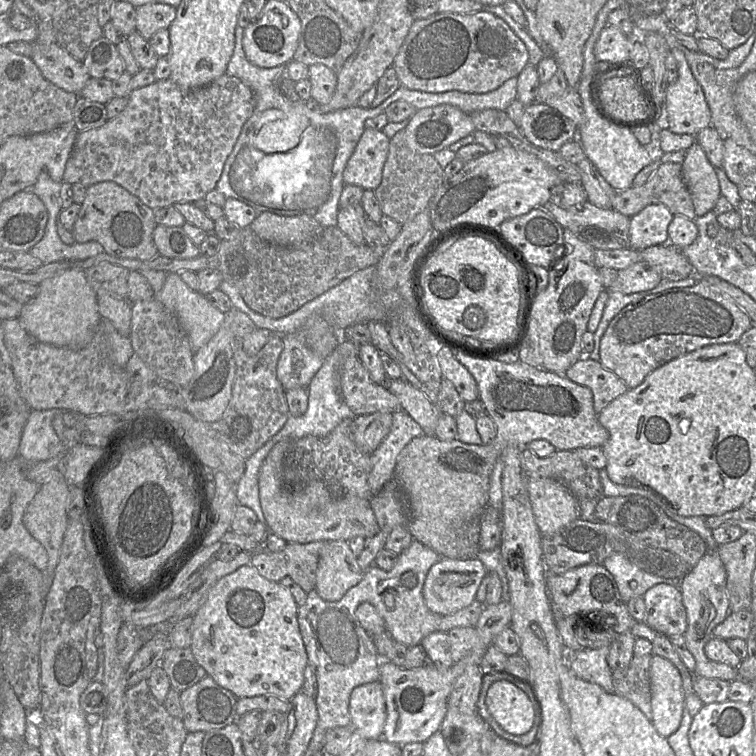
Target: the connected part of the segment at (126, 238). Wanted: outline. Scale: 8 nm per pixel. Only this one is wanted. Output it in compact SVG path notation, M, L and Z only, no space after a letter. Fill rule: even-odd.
M102 181L87 187L71 231L78 243L96 241L111 255L150 260L159 255L153 241L156 226L154 210L114 181Z

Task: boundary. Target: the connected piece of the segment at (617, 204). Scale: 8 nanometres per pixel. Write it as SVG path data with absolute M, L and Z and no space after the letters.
M657 157L635 176L631 187L616 191L612 209L632 217L646 206L659 203L665 205L674 215L683 215L691 220L697 217L690 192L683 179L682 165L674 162L661 163Z

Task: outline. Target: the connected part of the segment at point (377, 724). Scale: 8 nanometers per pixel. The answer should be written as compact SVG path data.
M379 680L352 690L349 713L353 731L357 731L367 741L382 738L387 711Z

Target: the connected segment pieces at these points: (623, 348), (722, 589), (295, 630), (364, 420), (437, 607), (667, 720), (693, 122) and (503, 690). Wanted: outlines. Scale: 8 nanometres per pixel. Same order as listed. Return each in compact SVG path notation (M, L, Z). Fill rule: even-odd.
M699 279L693 286L661 291L623 308L601 339L600 362L633 389L652 371L675 358L707 345L738 342L752 325L733 300Z
M707 551L704 556L698 561L695 567L681 579L679 590L682 594L682 600L687 614L687 629L683 634L685 644L689 652L695 660L694 675L709 679L721 679L727 682L732 682L738 678L736 668L732 668L726 664L717 663L708 659L704 653L705 644L713 637L713 629L723 622L729 614L729 598L726 589L726 571L717 551Z
M251 564L221 578L193 617L190 649L197 663L218 685L238 699L274 695L292 700L302 689L308 656L298 624L298 608L291 592L259 574Z
M376 412L353 417L351 437L357 448L371 454L390 432L393 413Z
M476 556L467 559L441 558L430 568L424 582L423 597L426 606L441 616L469 606L476 599L477 590L486 574L484 564Z
M652 655L649 678L652 724L659 735L667 738L678 729L685 705L681 676L669 660Z
M674 48L671 54L677 63L678 78L666 88L665 102L660 110L662 128L676 134L695 136L703 128L711 126L711 111L682 50Z
M494 682L486 694L486 706L499 724L511 735L526 734L534 724L535 709L528 695L512 682Z

